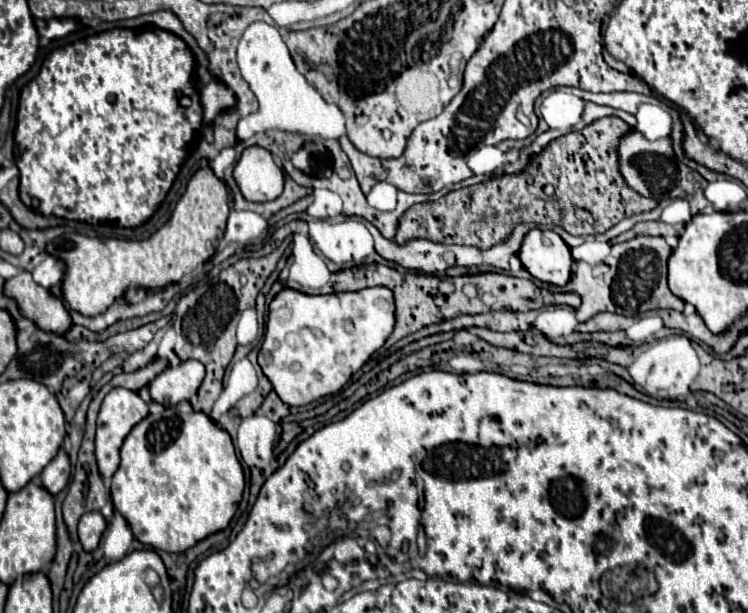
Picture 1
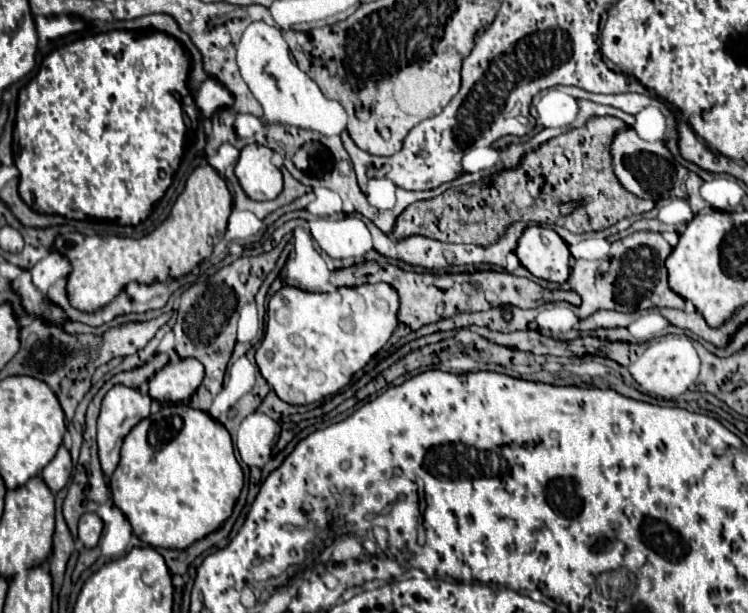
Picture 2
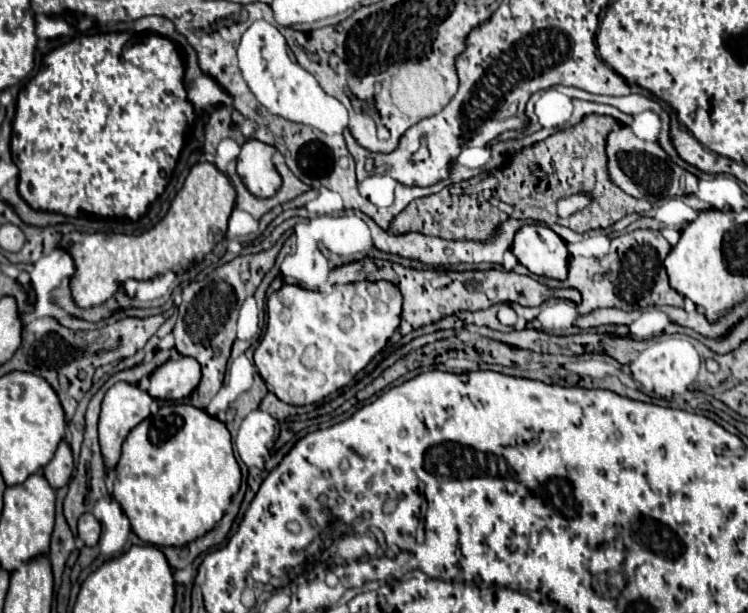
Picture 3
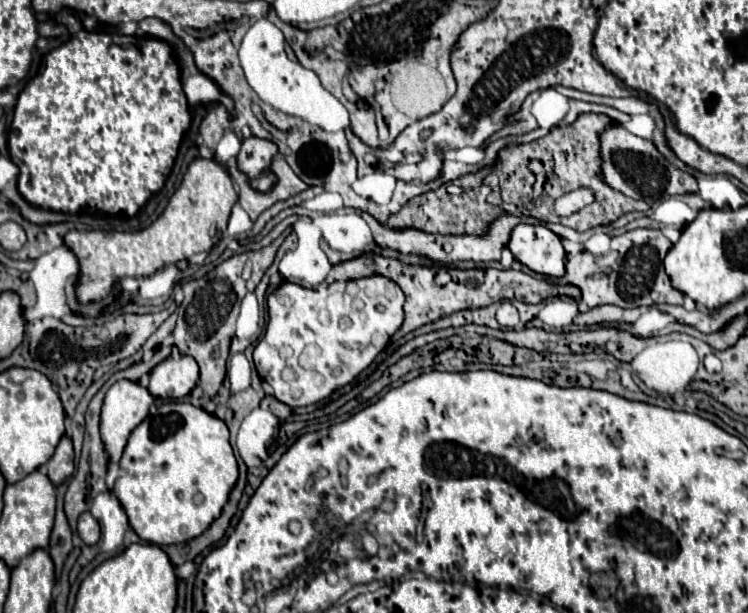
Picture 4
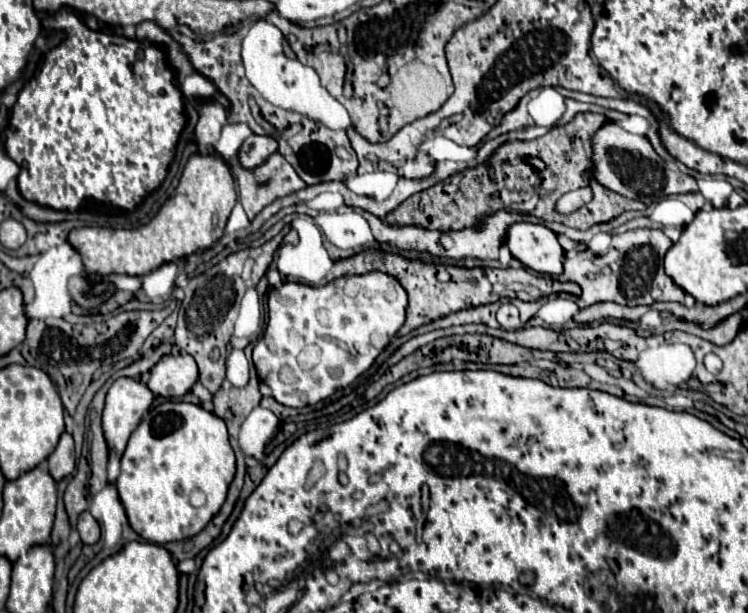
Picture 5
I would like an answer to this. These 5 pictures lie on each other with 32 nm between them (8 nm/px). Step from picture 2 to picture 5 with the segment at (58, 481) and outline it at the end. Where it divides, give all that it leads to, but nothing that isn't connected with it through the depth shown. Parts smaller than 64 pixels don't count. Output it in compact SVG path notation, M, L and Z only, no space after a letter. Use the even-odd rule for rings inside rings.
M64 432L60 436L58 446L50 454L50 458L46 460L46 468L50 470L50 474L52 474L54 480L62 480L64 476L68 476L74 470L74 462L76 462L74 438L72 438L72 434Z

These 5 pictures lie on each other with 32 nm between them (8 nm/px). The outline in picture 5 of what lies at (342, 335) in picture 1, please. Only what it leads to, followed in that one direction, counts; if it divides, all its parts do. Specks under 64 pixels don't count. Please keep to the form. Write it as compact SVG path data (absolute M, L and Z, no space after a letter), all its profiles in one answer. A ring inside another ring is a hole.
M386 272L344 276L324 286L284 282L268 294L268 324L252 360L276 402L302 408L350 386L366 372L406 320L408 296Z

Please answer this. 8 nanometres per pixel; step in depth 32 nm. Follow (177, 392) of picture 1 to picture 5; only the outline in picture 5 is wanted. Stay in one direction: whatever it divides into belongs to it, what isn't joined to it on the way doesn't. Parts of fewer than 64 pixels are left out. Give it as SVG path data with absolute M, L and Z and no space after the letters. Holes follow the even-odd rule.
M164 354L150 370L148 388L164 398L180 398L196 380L198 366L190 354Z

